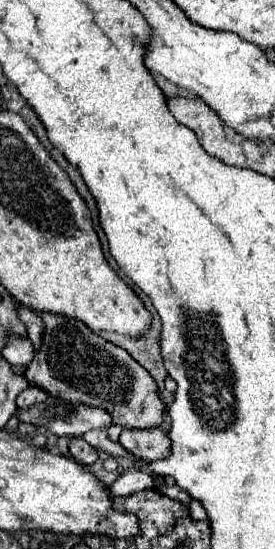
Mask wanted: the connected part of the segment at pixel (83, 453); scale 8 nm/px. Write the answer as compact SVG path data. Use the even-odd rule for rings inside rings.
M81 437L79 439L71 439L71 445L69 445L69 453L71 457L81 463L81 465L93 465L97 459L99 459L99 453L97 449L93 449L89 443L85 443Z

